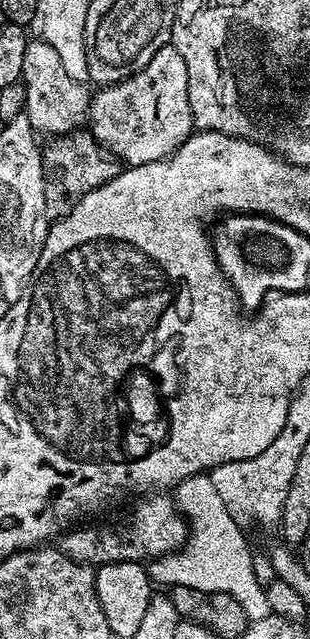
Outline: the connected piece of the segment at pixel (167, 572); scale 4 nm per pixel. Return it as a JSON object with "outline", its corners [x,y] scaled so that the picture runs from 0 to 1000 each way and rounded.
{"outline":[[[639,742],[603,746],[577,761],[561,765],[561,778],[594,812],[610,818],[610,834],[587,861],[539,867],[516,876],[490,878],[477,884],[477,898],[497,912],[532,914],[529,919],[584,917],[603,920],[635,920],[655,928],[726,926],[729,931],[752,933],[790,953],[800,972],[826,973],[874,961],[865,930],[852,912],[829,908],[819,887],[819,865],[810,867],[803,851],[777,829],[781,822],[758,812],[732,795],[726,786],[703,775],[700,764],[687,759],[677,743]]]}

